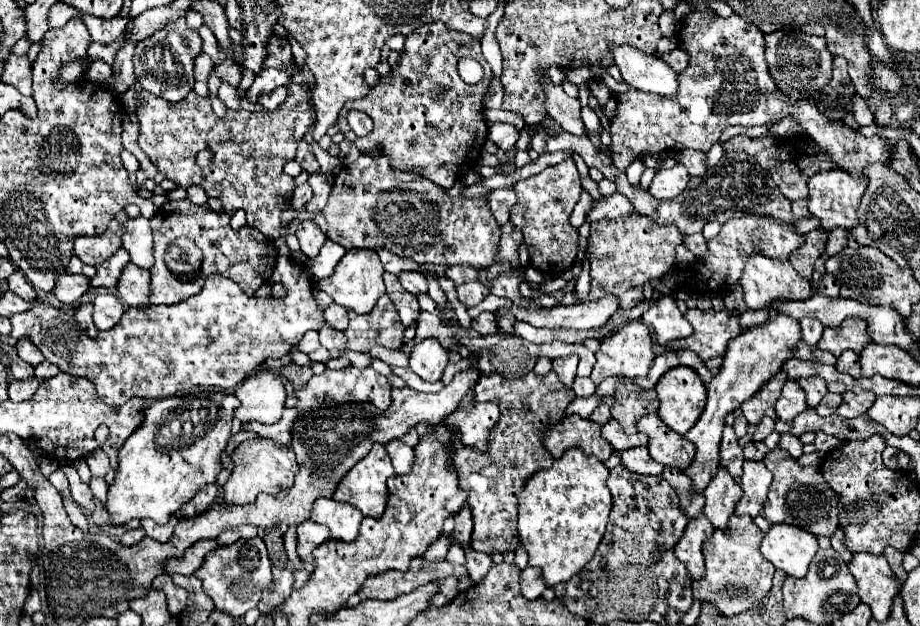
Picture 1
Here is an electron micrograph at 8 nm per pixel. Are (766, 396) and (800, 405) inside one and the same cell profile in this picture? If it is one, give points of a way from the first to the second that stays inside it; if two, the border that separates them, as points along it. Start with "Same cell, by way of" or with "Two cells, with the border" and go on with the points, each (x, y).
Two cells, with the border (778, 419), (777, 410), (775, 409), (775, 403), (777, 402), (777, 399), (779, 399), (779, 397), (781, 396), (783, 385), (788, 381), (788, 379)

